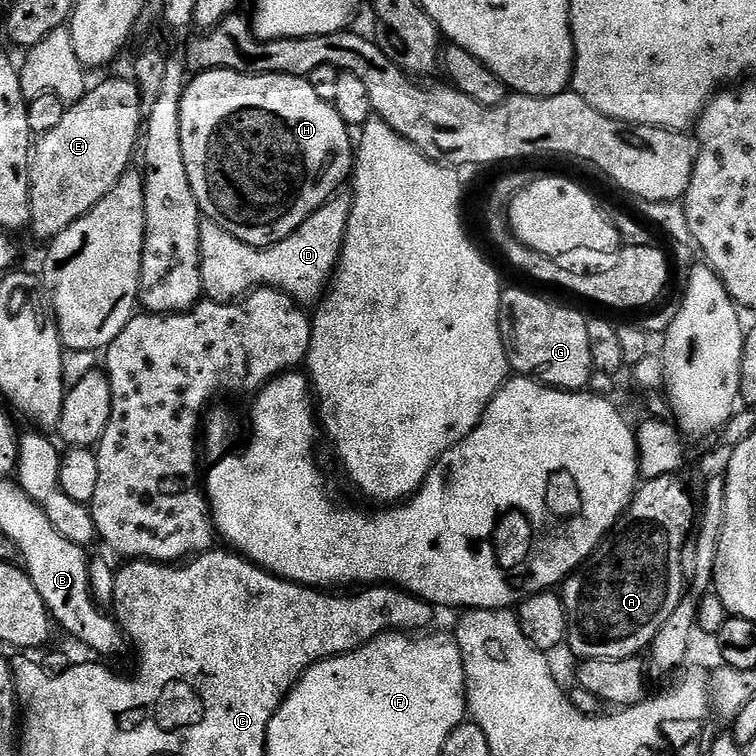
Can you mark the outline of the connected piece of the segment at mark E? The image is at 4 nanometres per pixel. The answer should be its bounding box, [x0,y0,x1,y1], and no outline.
[28,79,146,242]

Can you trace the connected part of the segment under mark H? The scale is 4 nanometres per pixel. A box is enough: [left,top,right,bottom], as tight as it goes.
[182,68,354,248]

